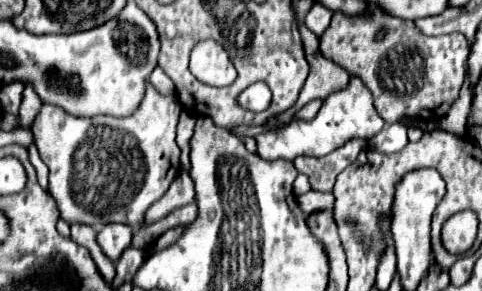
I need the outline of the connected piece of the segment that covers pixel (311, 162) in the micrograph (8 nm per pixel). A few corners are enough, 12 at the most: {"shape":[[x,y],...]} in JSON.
{"shape":[[368,141],[342,145],[324,157],[298,156],[312,191],[332,191],[336,175],[356,161]]}

